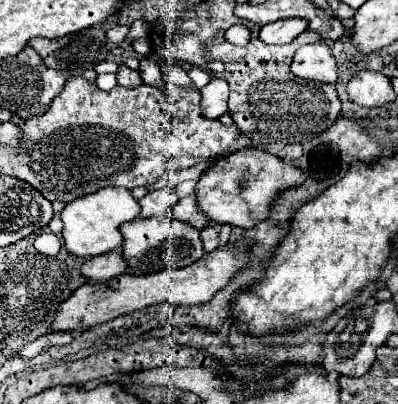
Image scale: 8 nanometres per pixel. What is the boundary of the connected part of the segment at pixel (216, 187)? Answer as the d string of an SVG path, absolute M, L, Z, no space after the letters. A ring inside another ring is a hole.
M244 148L214 162L198 180L196 200L198 208L212 220L238 228L254 228L258 222L270 216L270 206L274 198L288 188L300 186L304 182L302 170L292 166L292 162L272 156L258 148Z

